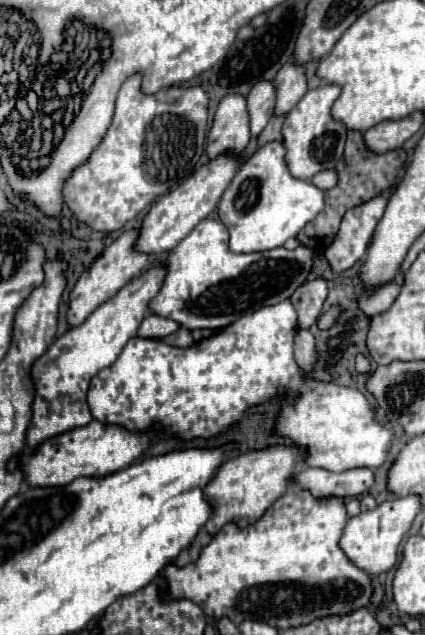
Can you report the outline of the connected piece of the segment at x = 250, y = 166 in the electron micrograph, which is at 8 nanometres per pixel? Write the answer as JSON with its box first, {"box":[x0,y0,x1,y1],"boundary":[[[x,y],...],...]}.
{"box":[219,141,325,253],"boundary":[[[271,141],[263,147],[259,147],[257,153],[253,153],[245,161],[245,165],[239,169],[239,173],[235,175],[229,189],[223,193],[223,197],[219,201],[219,219],[229,229],[229,235],[231,235],[229,247],[231,247],[231,251],[235,251],[235,253],[253,253],[253,251],[269,251],[269,249],[281,247],[287,239],[295,237],[309,221],[313,221],[317,217],[317,213],[323,211],[325,193],[319,187],[315,187],[311,181],[293,177],[287,169],[285,153],[287,153],[287,149],[285,149],[283,141]]]}

